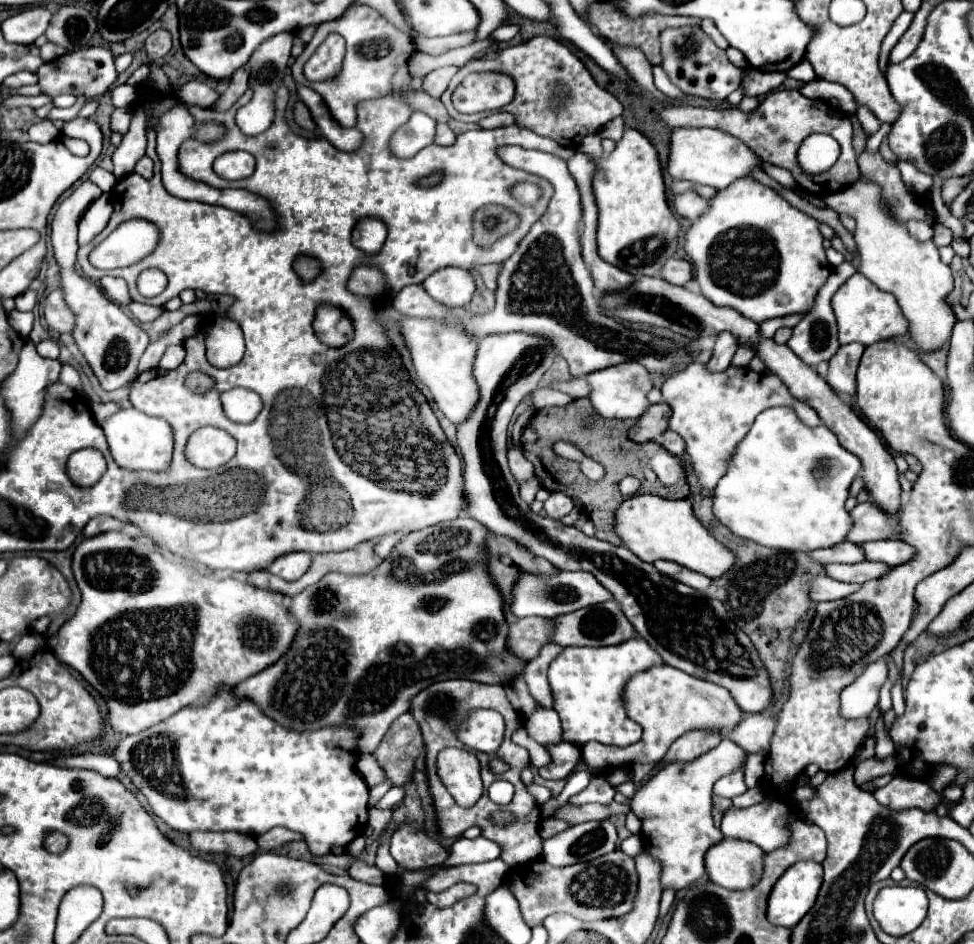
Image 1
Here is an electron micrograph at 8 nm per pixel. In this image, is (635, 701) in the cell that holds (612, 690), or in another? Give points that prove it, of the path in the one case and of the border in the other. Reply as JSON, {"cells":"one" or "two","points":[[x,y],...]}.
{"cells":"two","points":[[639,741],[642,740],[642,726],[628,717],[623,694],[628,681],[634,675],[655,667]]}

